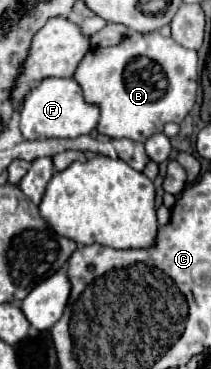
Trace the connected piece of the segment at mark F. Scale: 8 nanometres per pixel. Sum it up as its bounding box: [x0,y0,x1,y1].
[19,79,99,139]

